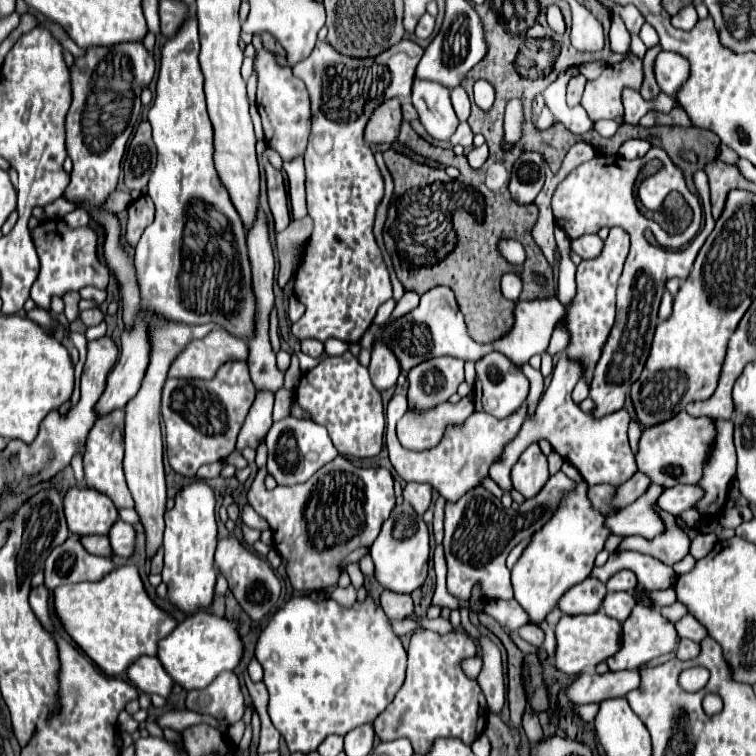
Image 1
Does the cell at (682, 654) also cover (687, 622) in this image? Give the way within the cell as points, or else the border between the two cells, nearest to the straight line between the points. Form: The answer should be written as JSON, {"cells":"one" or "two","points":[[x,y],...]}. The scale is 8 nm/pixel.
{"cells":"two","points":[[681,638],[691,639],[692,641],[695,641],[699,644]]}

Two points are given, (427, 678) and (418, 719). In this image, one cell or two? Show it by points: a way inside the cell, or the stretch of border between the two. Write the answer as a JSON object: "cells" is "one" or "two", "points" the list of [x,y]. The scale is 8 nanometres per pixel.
{"cells":"one","points":[[435,719]]}

